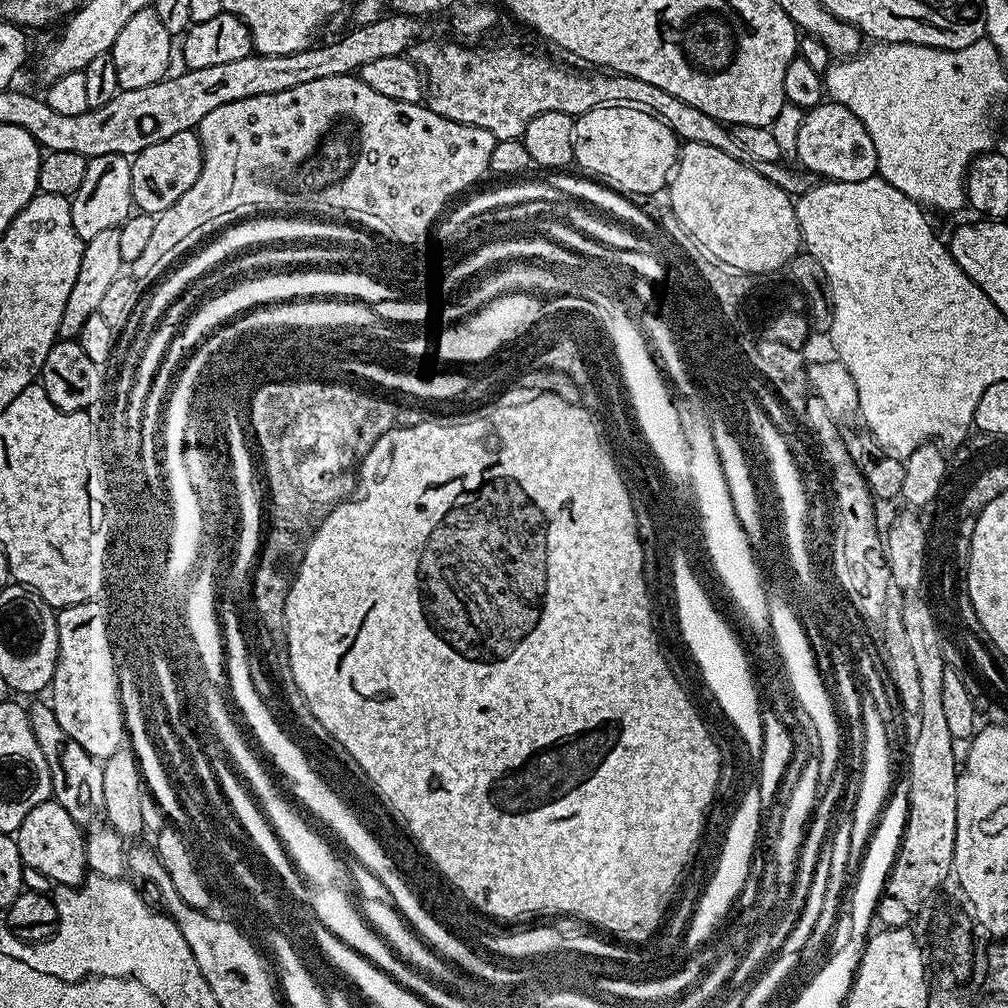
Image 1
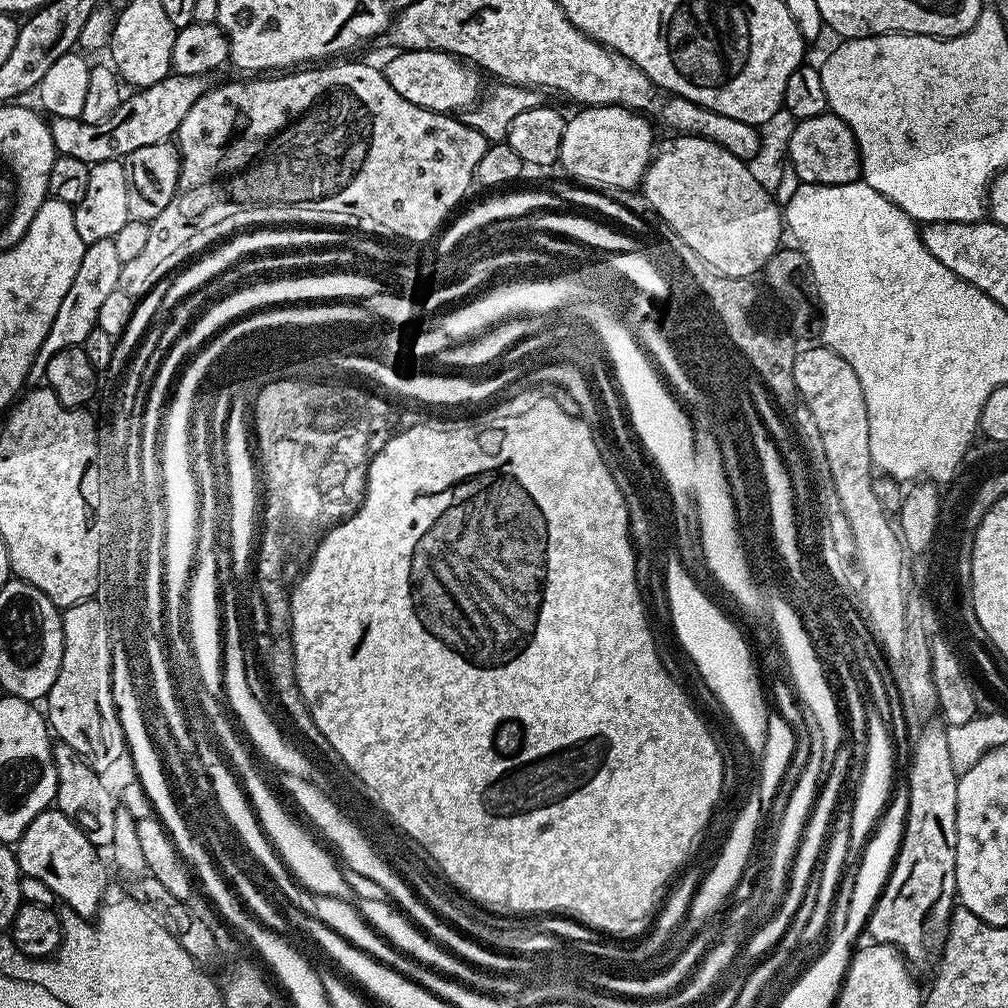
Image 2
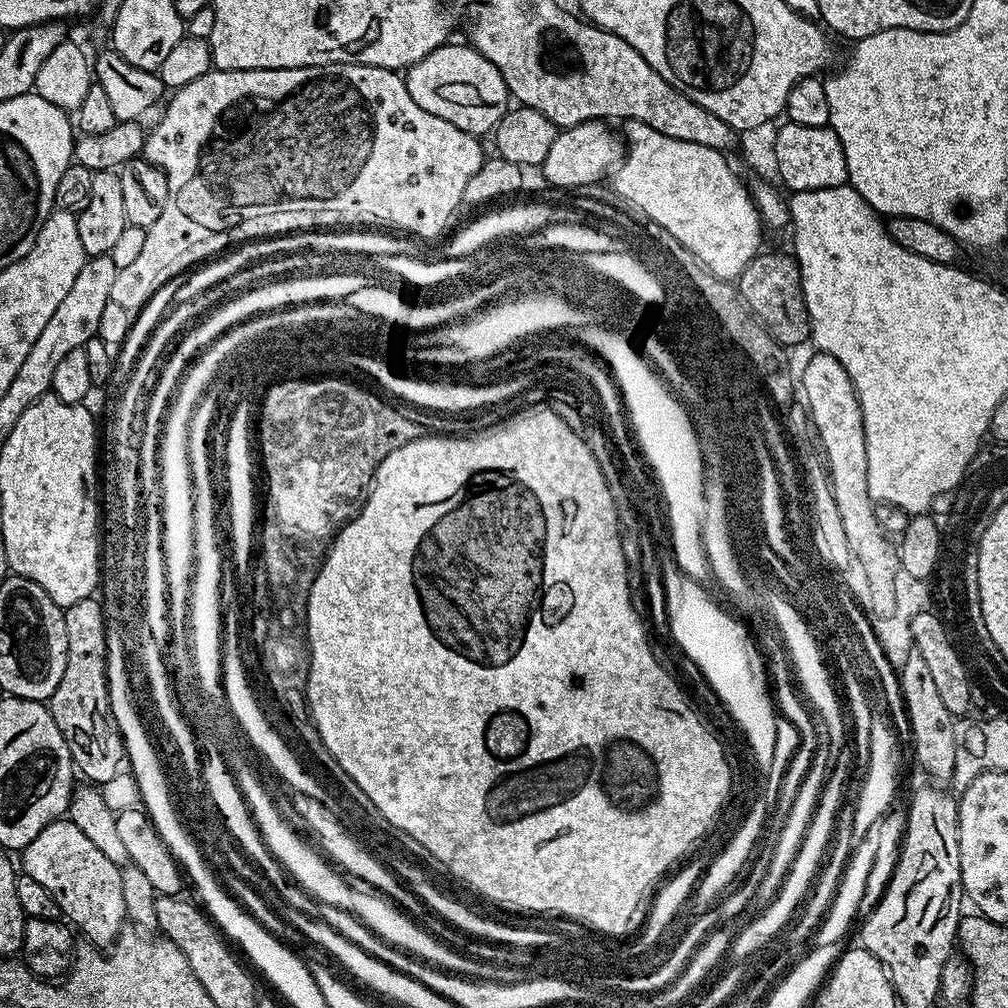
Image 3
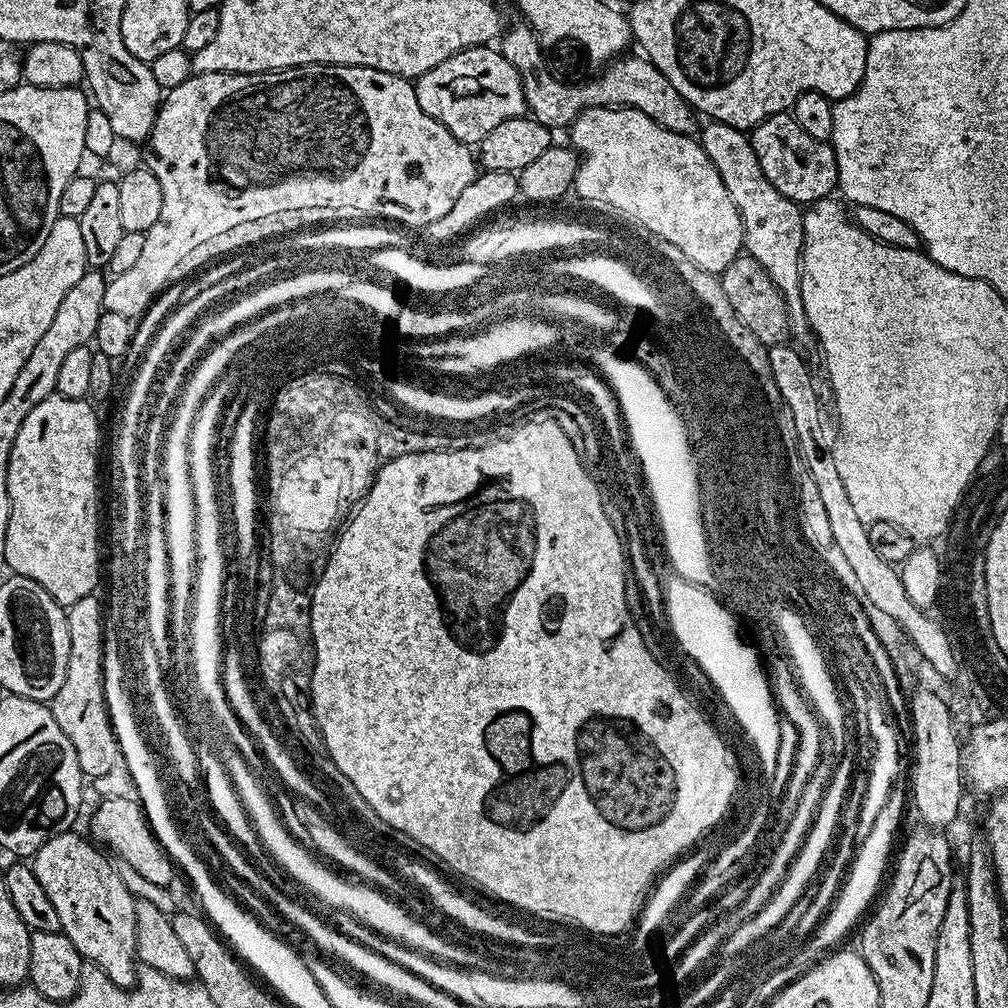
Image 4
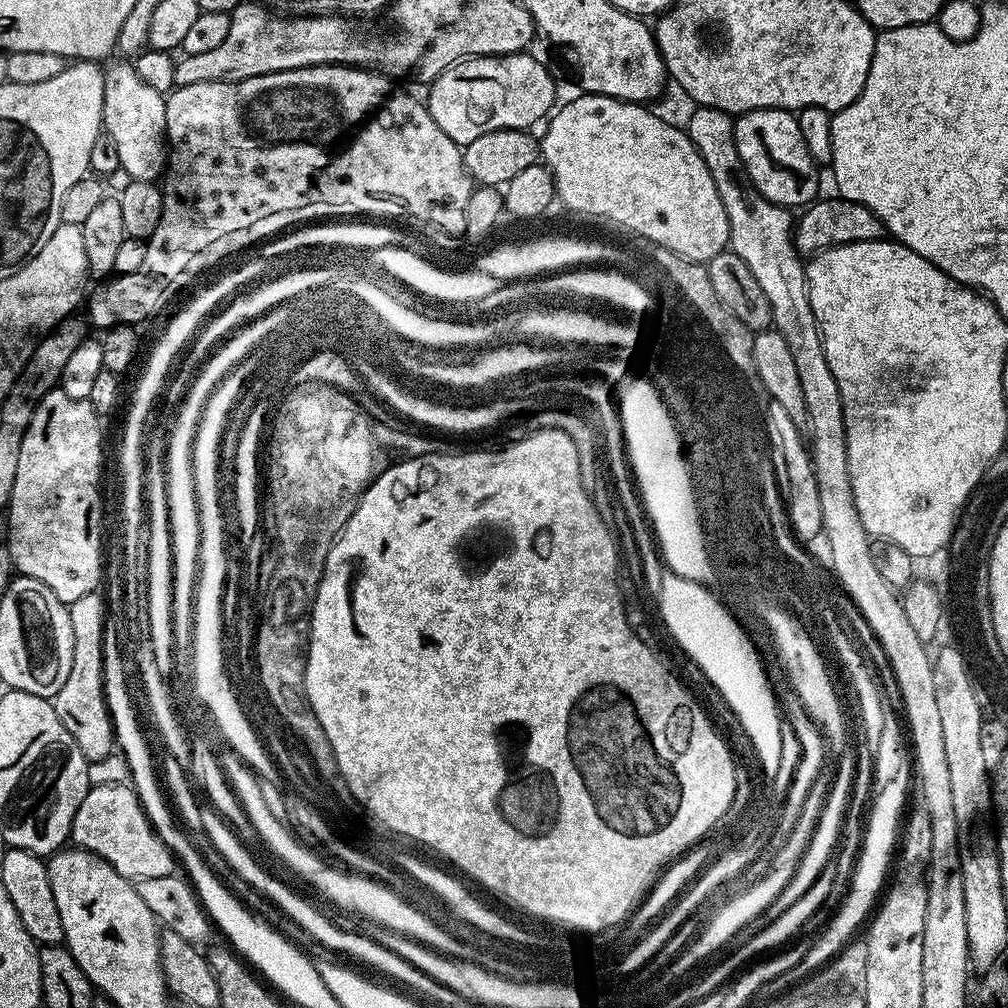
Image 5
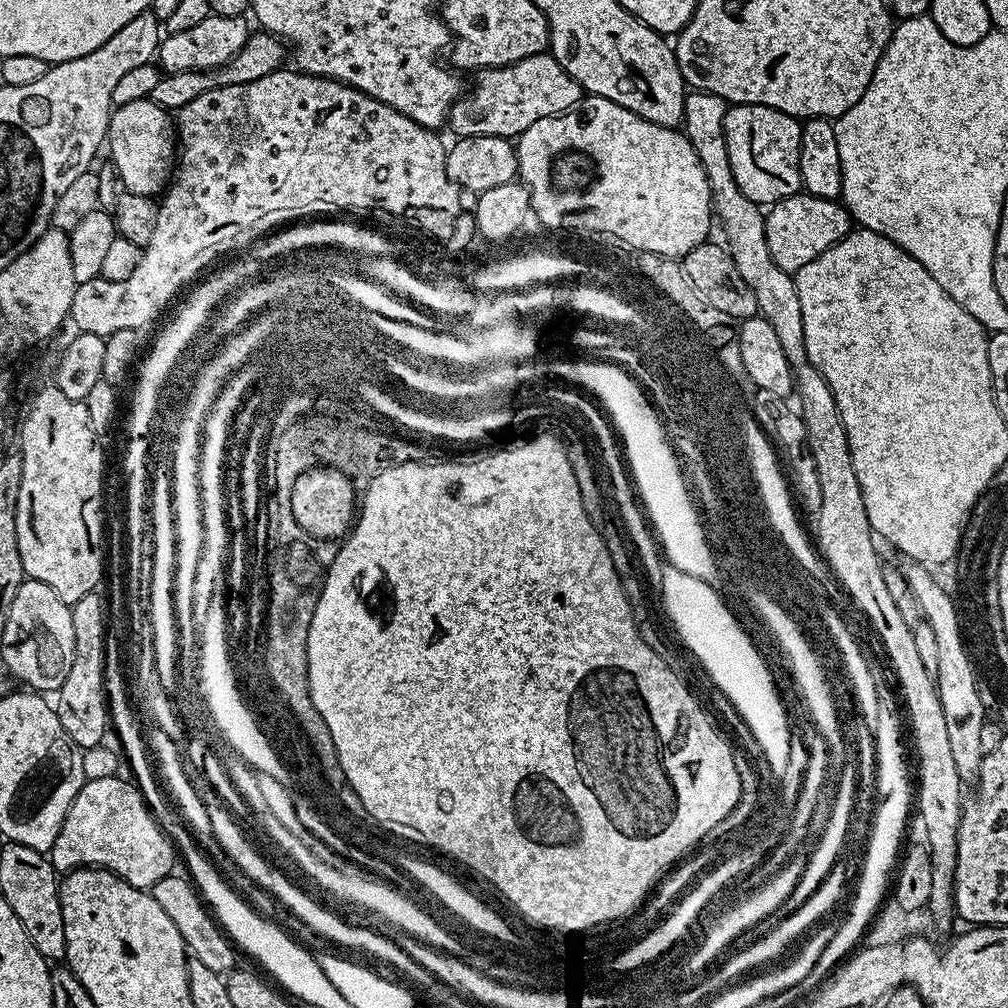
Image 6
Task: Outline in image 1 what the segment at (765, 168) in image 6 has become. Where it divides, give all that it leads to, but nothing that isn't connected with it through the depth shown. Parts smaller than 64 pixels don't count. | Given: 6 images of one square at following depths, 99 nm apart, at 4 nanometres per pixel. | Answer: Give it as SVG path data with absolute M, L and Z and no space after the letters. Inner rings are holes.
M822 102L805 111L798 129L796 160L801 169L815 172L825 181L862 182L877 175L878 154L874 154L874 141L866 134L866 126L846 106L831 102Z

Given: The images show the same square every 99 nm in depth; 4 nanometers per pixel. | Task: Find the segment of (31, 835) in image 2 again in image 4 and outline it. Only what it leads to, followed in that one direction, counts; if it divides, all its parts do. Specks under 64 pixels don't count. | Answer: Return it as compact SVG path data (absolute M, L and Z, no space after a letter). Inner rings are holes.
M73 830L50 838L31 857L30 867L42 882L54 910L58 910L60 931L66 933L70 942L87 963L93 964L110 982L120 988L131 988L136 983L138 961L136 959L136 923L134 906L136 900L122 886L113 861L107 860L91 839L83 840Z

